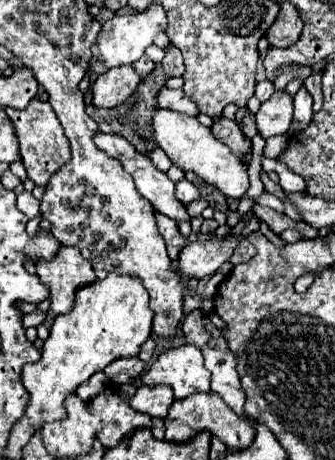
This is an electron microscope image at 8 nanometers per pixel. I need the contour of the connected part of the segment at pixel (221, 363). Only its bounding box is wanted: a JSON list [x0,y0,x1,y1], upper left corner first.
[182,309,244,415]

